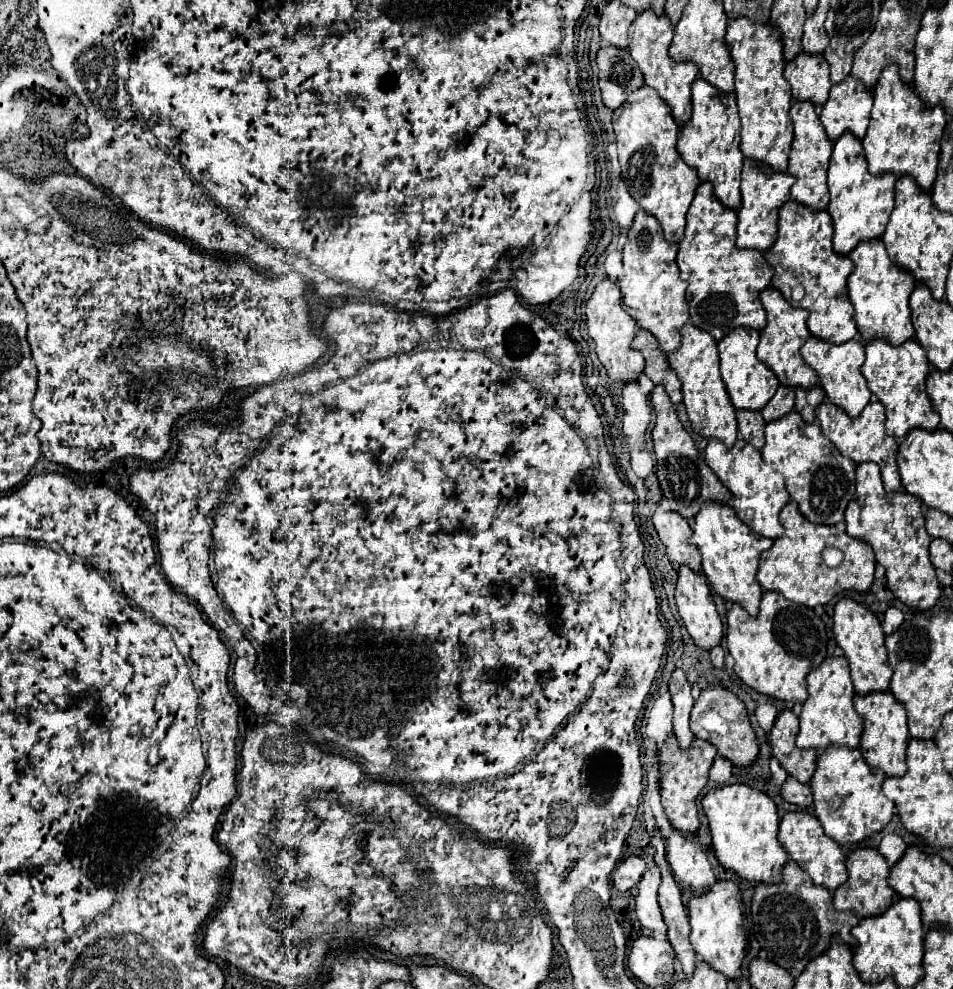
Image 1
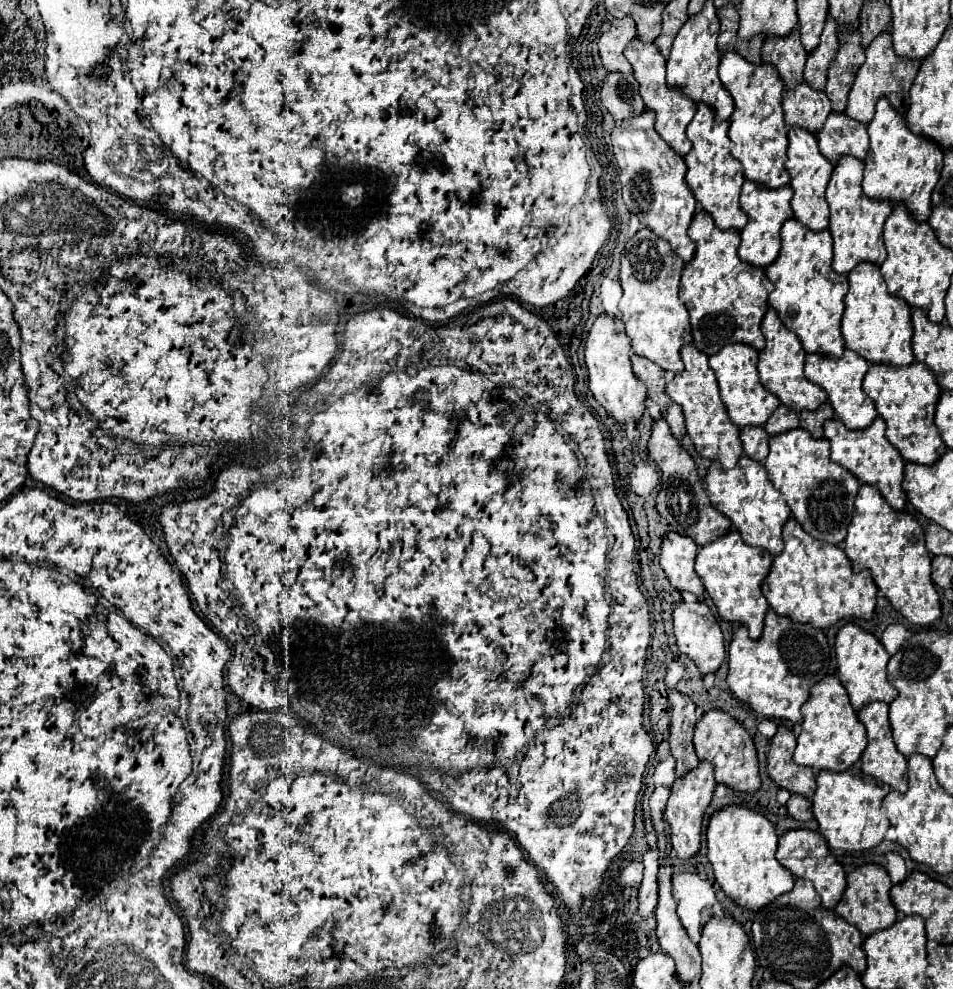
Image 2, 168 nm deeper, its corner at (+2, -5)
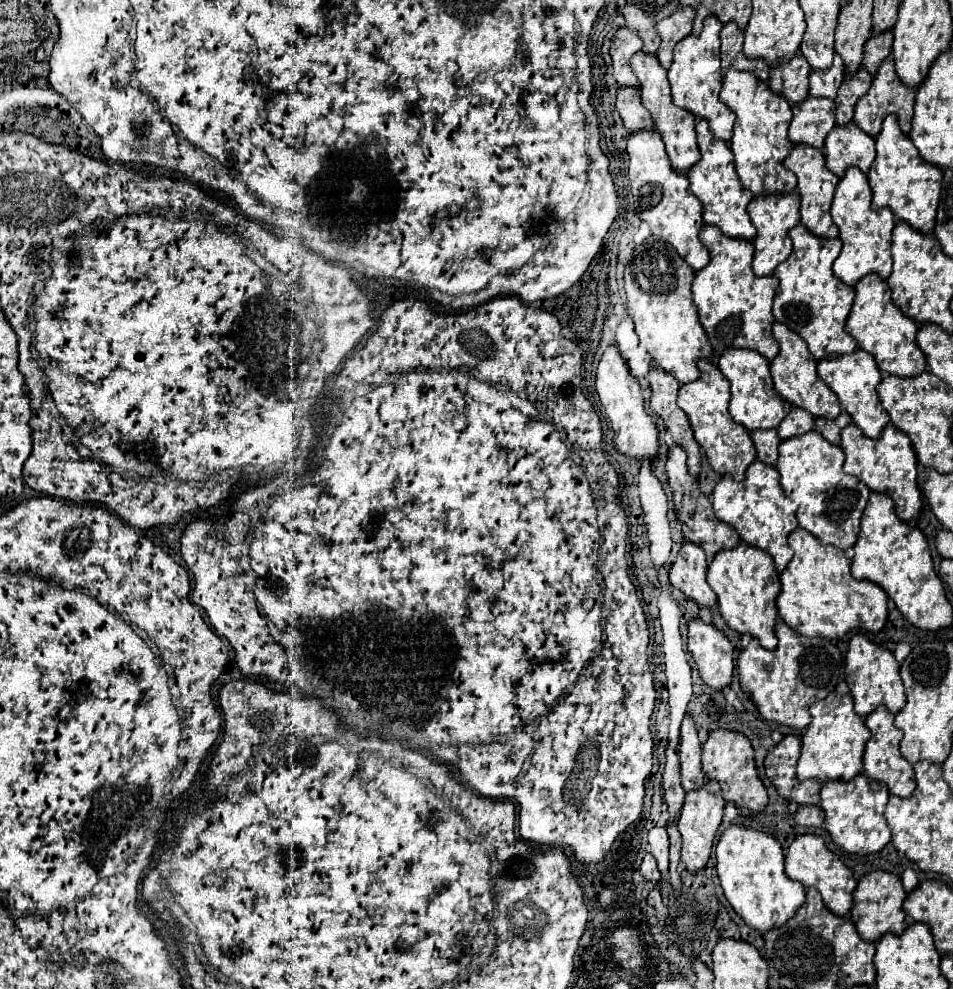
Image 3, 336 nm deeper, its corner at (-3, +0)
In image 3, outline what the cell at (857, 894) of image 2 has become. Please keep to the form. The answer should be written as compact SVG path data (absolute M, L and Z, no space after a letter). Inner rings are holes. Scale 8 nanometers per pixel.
M872 871L866 873L860 881L856 891L852 893L854 905L850 909L850 917L856 923L858 933L866 941L878 941L884 933L900 933L906 929L906 913L902 911L902 901L906 897L906 891L902 887L900 877L886 873L886 871Z

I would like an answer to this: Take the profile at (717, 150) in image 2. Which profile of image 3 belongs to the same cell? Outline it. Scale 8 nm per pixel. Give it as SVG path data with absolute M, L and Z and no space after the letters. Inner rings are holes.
M702 119L696 123L696 135L698 135L698 147L702 153L702 159L688 169L686 177L690 181L690 193L694 193L696 199L702 201L704 207L704 221L708 225L716 225L722 229L728 237L742 237L742 239L754 239L756 231L750 223L746 205L752 201L752 193L742 187L742 181L738 179L736 167L734 167L734 153L730 151L728 143L722 143L722 139L714 139L710 135L710 129Z

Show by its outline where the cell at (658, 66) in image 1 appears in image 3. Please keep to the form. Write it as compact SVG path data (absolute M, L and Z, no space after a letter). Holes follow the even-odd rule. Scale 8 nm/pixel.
M640 51L638 55L634 55L634 59L630 59L630 63L640 81L642 105L650 111L650 115L654 119L654 127L664 139L664 145L666 145L670 161L674 163L674 169L678 173L686 173L700 159L700 151L696 145L696 131L694 131L694 115L690 115L690 111L682 111L680 107L674 107L674 103L670 99L668 77L666 77L668 71L658 63L656 55Z

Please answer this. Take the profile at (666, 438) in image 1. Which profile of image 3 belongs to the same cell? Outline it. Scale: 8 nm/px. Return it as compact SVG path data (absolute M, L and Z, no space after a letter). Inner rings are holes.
M674 445L668 451L668 459L666 459L666 473L668 473L668 485L672 489L672 497L674 497L674 507L676 507L676 517L678 521L684 525L682 533L686 541L698 543L708 557L714 557L720 549L730 549L738 545L738 533L734 531L734 527L730 527L728 523L722 523L720 519L714 519L714 511L710 507L710 499L702 493L700 483L696 477L692 477L688 473L686 467L686 453L682 451L682 447Z

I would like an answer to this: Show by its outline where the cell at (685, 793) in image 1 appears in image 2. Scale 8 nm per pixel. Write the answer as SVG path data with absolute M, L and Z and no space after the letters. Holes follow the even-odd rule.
M701 762L693 772L675 780L675 784L671 786L671 796L669 796L663 816L665 816L665 822L669 824L669 830L671 830L673 850L677 854L677 858L681 858L681 860L689 860L691 856L695 856L701 846L703 814L705 814L707 806L711 804L715 786L717 786L717 782L713 778L713 764L705 764L705 762Z

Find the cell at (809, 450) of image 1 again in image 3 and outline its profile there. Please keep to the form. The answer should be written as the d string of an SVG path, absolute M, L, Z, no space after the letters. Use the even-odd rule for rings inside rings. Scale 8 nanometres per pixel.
M808 431L806 435L796 435L794 439L782 441L778 447L776 469L780 473L780 485L782 485L784 493L798 503L796 517L798 517L800 527L810 531L824 545L848 549L856 543L856 537L860 531L860 517L862 517L862 511L868 503L870 489L860 479L854 479L854 475L846 475L842 465L844 465L844 451L838 445L828 443L818 431Z

